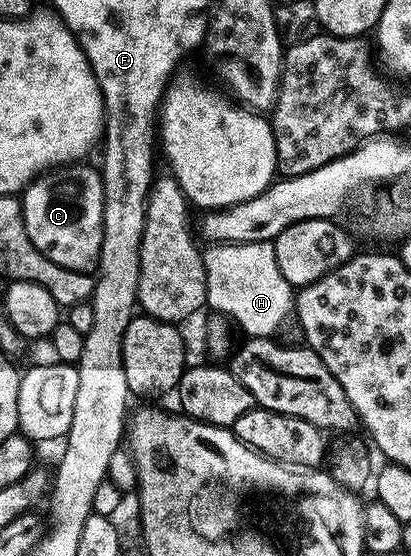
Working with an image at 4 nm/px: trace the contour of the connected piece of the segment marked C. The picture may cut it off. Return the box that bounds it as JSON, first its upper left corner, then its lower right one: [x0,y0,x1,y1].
[19,162,105,273]

